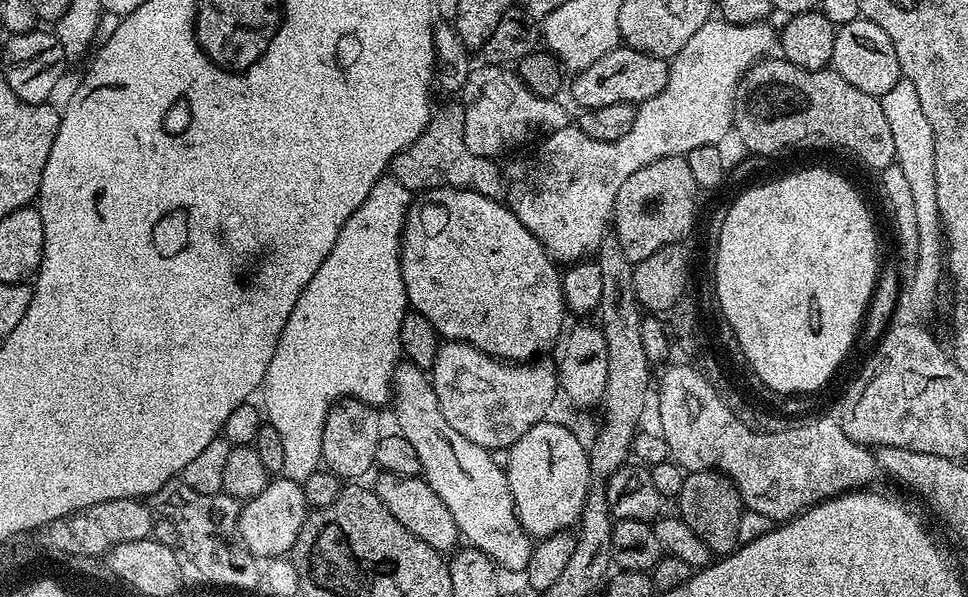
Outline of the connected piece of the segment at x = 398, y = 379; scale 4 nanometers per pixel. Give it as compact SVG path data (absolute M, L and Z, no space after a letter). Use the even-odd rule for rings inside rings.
M407 362L397 364L392 375L390 404L391 407L396 407L396 424L400 427L397 428L399 435L404 436L406 442L410 442L410 446L414 446L414 450L418 453L422 479L428 483L430 490L434 490L434 494L438 494L438 498L442 498L442 502L446 504L446 510L454 514L454 522L458 526L461 537L471 547L487 554L493 564L503 571L505 568L508 572L523 573L532 557L534 540L520 525L514 498L510 494L507 471L494 464L489 449L470 442L470 438L462 438L462 434L458 434L458 430L454 430L450 422L446 422L440 409L436 388L432 385L429 373L425 369Z

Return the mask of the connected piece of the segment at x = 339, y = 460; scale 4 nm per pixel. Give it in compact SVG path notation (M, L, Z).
M345 398L336 401L326 414L322 430L322 450L320 458L323 467L341 481L356 482L367 474L376 464L376 447L382 435L380 416L375 407L361 400Z

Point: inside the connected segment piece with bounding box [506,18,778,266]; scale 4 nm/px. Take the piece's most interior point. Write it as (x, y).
(565, 194)

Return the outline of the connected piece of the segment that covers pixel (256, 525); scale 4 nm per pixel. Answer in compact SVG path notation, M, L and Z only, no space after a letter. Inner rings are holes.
M287 478L269 479L266 490L262 490L262 494L258 494L241 507L239 539L257 558L280 556L283 552L284 555L291 553L309 511L301 481Z

